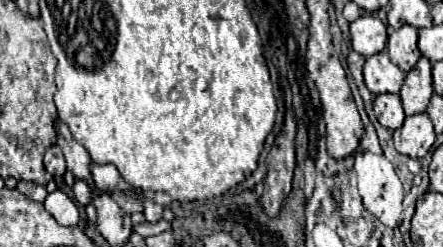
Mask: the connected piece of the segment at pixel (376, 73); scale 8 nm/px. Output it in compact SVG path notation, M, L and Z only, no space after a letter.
M385 51L367 57L363 75L365 75L367 89L375 95L399 93L403 79L405 79L405 73L397 65L391 63L391 59L387 57Z

